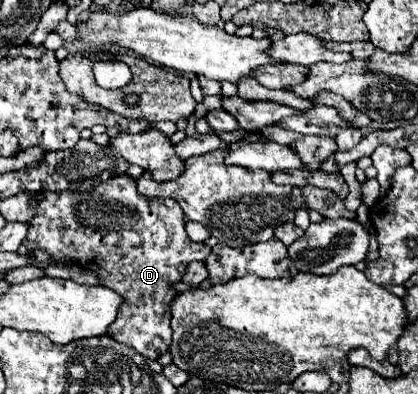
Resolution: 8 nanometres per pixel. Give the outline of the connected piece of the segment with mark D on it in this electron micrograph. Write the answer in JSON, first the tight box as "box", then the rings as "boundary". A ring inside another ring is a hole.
{"box":[24,175,210,359],"boundary":[[[116,175],[108,181],[98,183],[86,191],[40,191],[36,193],[36,215],[28,221],[30,231],[24,239],[28,251],[46,251],[50,263],[78,263],[82,269],[88,269],[98,275],[98,283],[110,287],[122,295],[122,305],[114,323],[108,327],[108,335],[134,347],[142,357],[158,359],[170,347],[170,301],[174,299],[174,283],[180,283],[190,261],[204,261],[210,255],[210,247],[194,243],[188,239],[184,229],[184,215],[174,199],[142,199],[136,191],[136,181],[128,175]]]}

